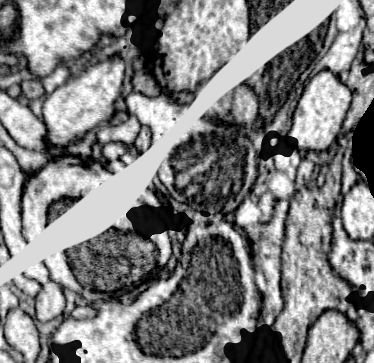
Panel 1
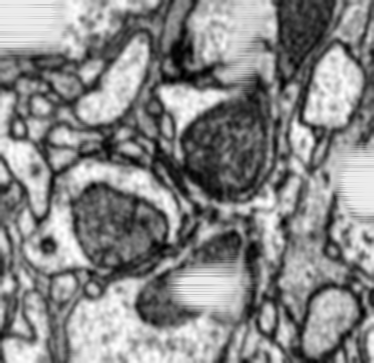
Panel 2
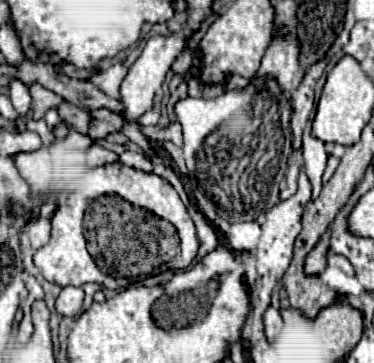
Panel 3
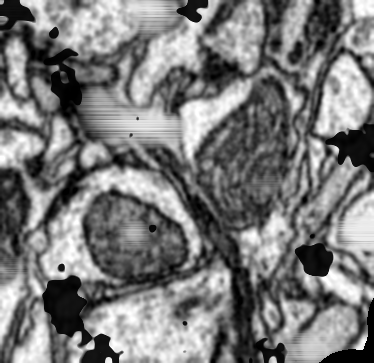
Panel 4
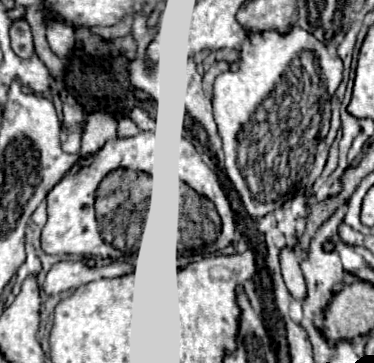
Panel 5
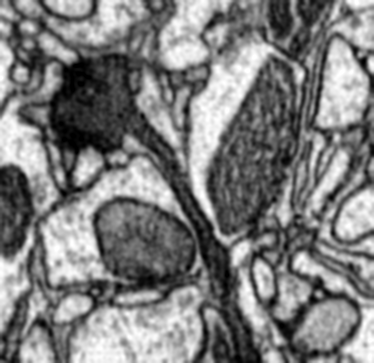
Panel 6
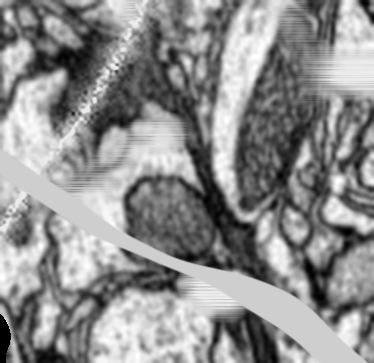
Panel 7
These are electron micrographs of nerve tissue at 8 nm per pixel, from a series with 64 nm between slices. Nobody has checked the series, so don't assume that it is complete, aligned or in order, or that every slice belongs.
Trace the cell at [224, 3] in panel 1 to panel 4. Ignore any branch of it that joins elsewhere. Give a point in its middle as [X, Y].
[238, 41]

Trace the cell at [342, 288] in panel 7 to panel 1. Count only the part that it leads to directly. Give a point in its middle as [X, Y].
[329, 343]

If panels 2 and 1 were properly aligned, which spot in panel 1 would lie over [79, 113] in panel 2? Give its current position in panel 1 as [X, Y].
[48, 116]

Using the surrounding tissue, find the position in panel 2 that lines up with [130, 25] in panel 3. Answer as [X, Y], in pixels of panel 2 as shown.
[115, 13]

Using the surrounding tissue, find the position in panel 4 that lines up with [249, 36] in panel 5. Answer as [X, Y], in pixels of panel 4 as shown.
[218, 58]

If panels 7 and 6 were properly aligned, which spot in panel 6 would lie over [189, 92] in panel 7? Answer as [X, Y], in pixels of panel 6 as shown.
[167, 127]

